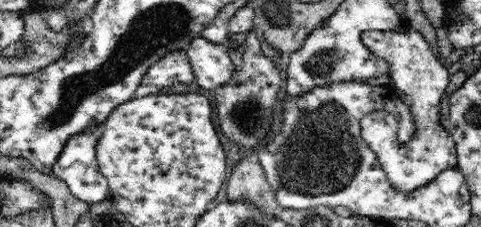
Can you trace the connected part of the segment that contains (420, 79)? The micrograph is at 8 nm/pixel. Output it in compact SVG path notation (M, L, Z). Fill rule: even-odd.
M407 25L402 29L394 29L393 31L365 31L363 41L367 48L370 48L375 55L385 60L386 66L389 67L389 75L396 88L396 92L409 107L410 118L414 122L413 138L409 142L399 143L397 141L398 120L391 116L388 112L371 112L360 120L360 133L362 139L368 144L368 147L377 152L377 158L384 170L389 183L393 186L394 191L399 194L412 194L419 191L421 187L429 186L438 176L446 170L457 170L459 166L459 156L457 156L456 144L453 140L451 132L445 125L440 123L441 116L441 97L445 93L447 84L449 84L449 76L452 72L447 66L439 63L435 55L429 47L429 43L419 31Z

